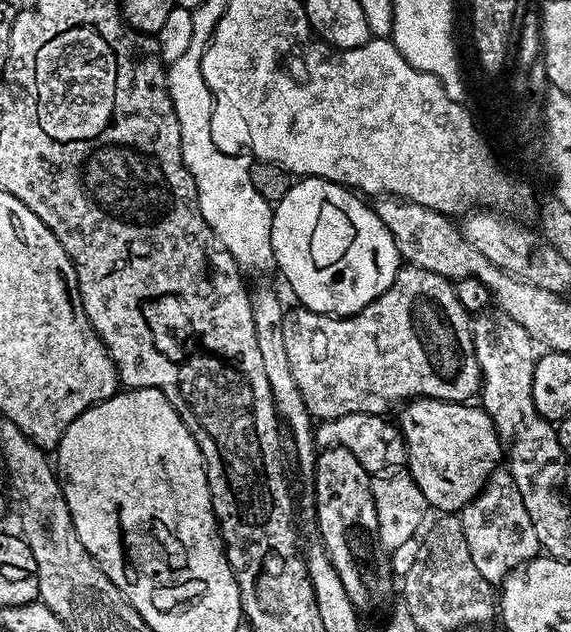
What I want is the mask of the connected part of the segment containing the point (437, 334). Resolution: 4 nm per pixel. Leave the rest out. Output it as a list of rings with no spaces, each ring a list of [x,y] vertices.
[[[402,265],[398,270],[391,288],[383,292],[367,308],[360,310],[358,314],[352,314],[350,318],[334,318],[332,314],[320,314],[304,308],[286,309],[283,328],[283,344],[287,348],[287,361],[291,364],[291,373],[295,376],[295,384],[299,384],[299,392],[303,392],[303,404],[307,404],[310,414],[317,420],[328,420],[339,416],[351,416],[352,414],[380,414],[392,408],[396,402],[408,403],[415,398],[434,398],[444,402],[464,402],[476,399],[481,392],[481,365],[477,359],[477,349],[473,347],[473,323],[469,311],[459,304],[457,299],[457,287],[450,279],[439,276],[435,272],[427,272],[418,266]]]

